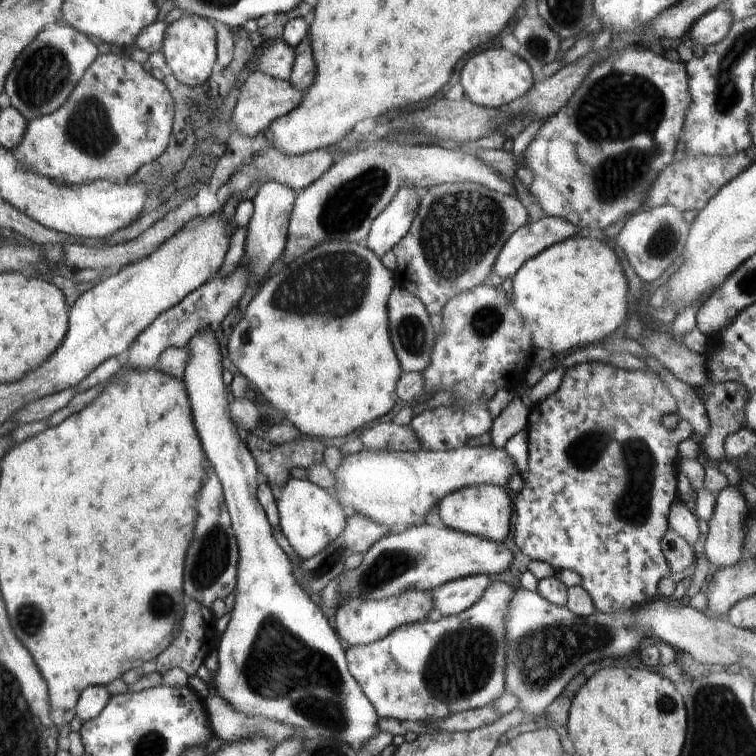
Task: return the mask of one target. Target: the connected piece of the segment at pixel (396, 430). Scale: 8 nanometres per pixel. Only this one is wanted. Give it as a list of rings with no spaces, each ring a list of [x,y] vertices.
[[[394,421],[364,426],[359,438],[366,449],[396,452],[425,450],[409,425],[398,425]]]

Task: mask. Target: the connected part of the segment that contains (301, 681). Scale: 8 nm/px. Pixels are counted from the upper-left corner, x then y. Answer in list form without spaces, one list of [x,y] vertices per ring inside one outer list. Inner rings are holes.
[[[204,330],[204,332],[198,332],[192,340],[187,344],[188,352],[190,352],[190,360],[186,365],[184,374],[182,376],[184,386],[186,388],[186,394],[188,394],[188,400],[191,405],[191,410],[193,414],[193,420],[197,434],[200,438],[202,445],[202,450],[204,450],[207,460],[210,462],[210,466],[215,470],[217,477],[219,478],[220,484],[223,488],[223,497],[227,504],[227,509],[230,515],[230,522],[232,523],[232,530],[234,530],[234,536],[238,541],[238,570],[236,572],[236,588],[235,592],[235,604],[232,611],[230,612],[231,617],[230,621],[226,626],[226,630],[222,633],[219,643],[216,645],[216,650],[218,654],[218,669],[213,673],[214,677],[214,692],[224,698],[236,712],[242,712],[246,714],[248,718],[254,718],[255,716],[266,716],[266,718],[274,718],[282,724],[292,724],[294,729],[302,729],[308,734],[318,734],[328,738],[333,738],[334,740],[340,740],[340,742],[345,742],[353,748],[354,750],[360,750],[366,746],[368,740],[372,740],[376,734],[380,734],[378,728],[378,714],[374,710],[374,706],[370,704],[370,700],[364,696],[362,688],[360,688],[358,682],[354,680],[350,670],[348,670],[348,662],[345,656],[345,650],[340,644],[339,635],[335,632],[334,629],[330,626],[328,619],[324,616],[324,612],[310,599],[309,594],[298,584],[296,578],[295,570],[292,568],[290,559],[287,554],[277,545],[276,540],[274,540],[274,534],[272,534],[272,526],[266,518],[266,513],[262,508],[260,502],[257,498],[257,486],[258,486],[258,466],[250,454],[250,450],[246,448],[246,444],[240,435],[238,435],[237,426],[232,422],[230,418],[230,405],[231,405],[231,395],[228,388],[227,374],[225,373],[222,364],[222,356],[220,355],[220,346],[218,345],[215,335],[210,330]]]

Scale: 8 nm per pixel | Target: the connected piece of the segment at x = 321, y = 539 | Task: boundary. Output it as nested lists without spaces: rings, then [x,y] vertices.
[[[291,478],[276,492],[280,529],[302,561],[322,552],[346,528],[348,514],[336,498],[322,487],[304,479]]]

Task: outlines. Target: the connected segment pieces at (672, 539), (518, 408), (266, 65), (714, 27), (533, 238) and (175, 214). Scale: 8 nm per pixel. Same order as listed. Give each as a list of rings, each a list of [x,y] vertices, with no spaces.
[[[670,528],[660,542],[660,548],[662,548],[662,554],[668,560],[671,574],[674,574],[674,572],[682,574],[683,571],[695,564],[692,546]]]
[[[518,394],[508,403],[500,415],[493,420],[490,436],[494,448],[504,448],[512,436],[520,430],[526,430],[528,424],[528,408]]]
[[[283,40],[272,42],[260,54],[257,66],[272,78],[288,80],[294,68],[294,48]]]
[[[720,6],[698,18],[689,30],[687,38],[690,38],[694,45],[700,44],[703,47],[715,45],[726,38],[732,24],[734,24],[734,16],[730,14],[730,8]]]
[[[544,214],[536,222],[530,220],[506,240],[494,262],[494,272],[502,280],[512,278],[524,262],[557,242],[576,237],[580,230],[572,222],[556,216]]]
[[[189,198],[184,201],[184,204],[180,204],[176,210],[172,210],[170,214],[166,214],[160,222],[156,222],[152,228],[144,231],[141,235],[133,240],[126,241],[124,243],[114,245],[111,247],[88,247],[85,245],[79,245],[77,243],[64,245],[64,260],[66,265],[71,266],[73,270],[92,268],[92,269],[110,269],[114,271],[121,269],[127,264],[134,263],[149,254],[152,254],[158,246],[162,246],[172,234],[176,234],[182,226],[187,226],[191,222],[194,222],[198,215],[198,206],[196,206],[195,198]]]

